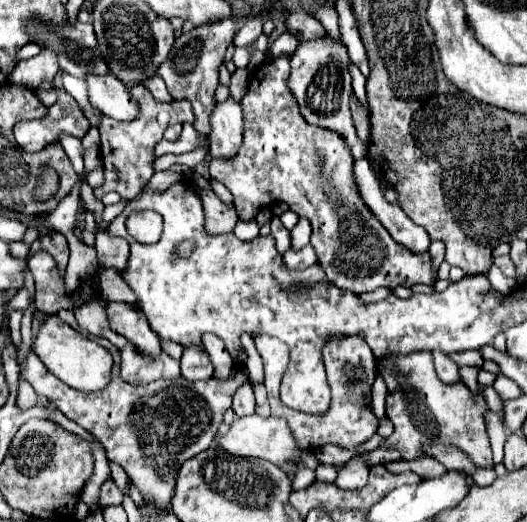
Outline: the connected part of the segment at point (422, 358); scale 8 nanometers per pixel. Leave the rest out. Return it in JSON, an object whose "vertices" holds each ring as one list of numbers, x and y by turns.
{"vertices":[[419,350,407,356,399,354,381,358,377,360,377,374,387,384,387,418,395,424,395,432,383,442,383,446,399,450,403,460,415,460,423,456,421,444,453,444,459,446,475,464,493,468,491,444,483,420,487,410,483,396,473,396,463,382,441,382,435,374,429,352]]}

